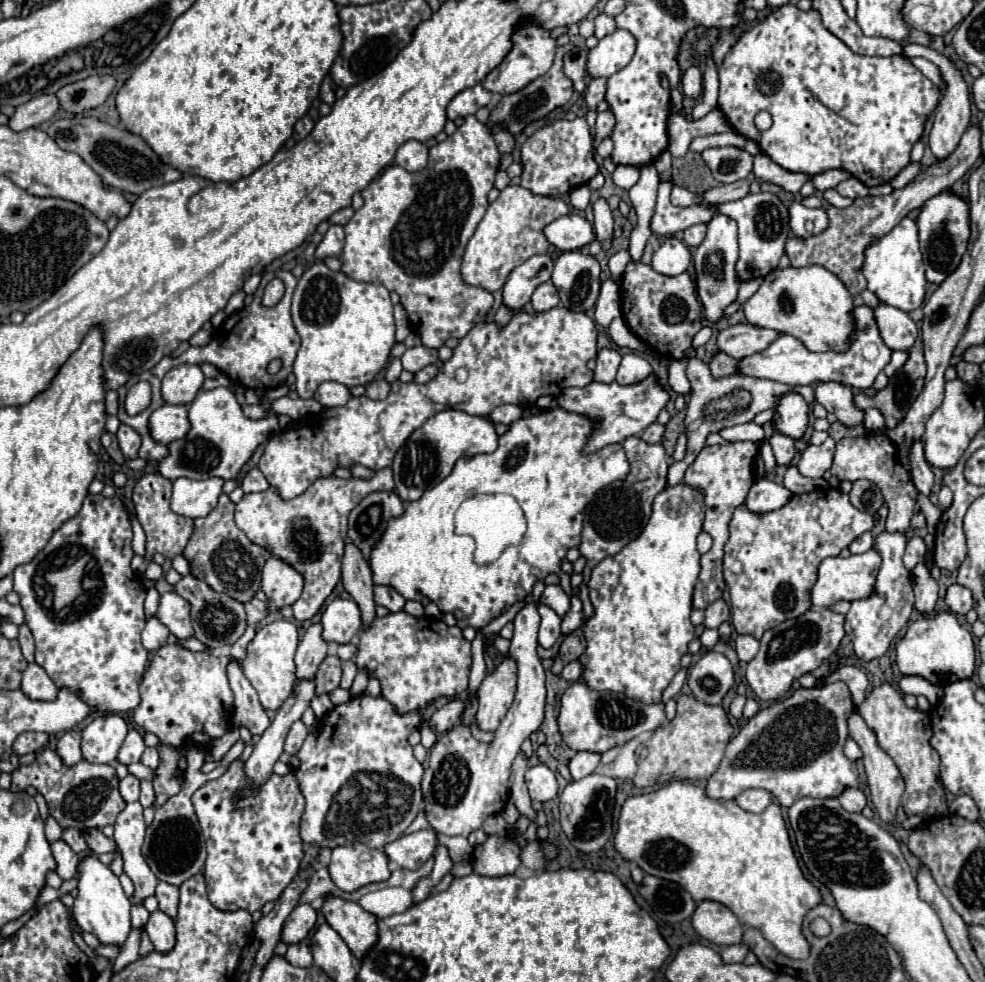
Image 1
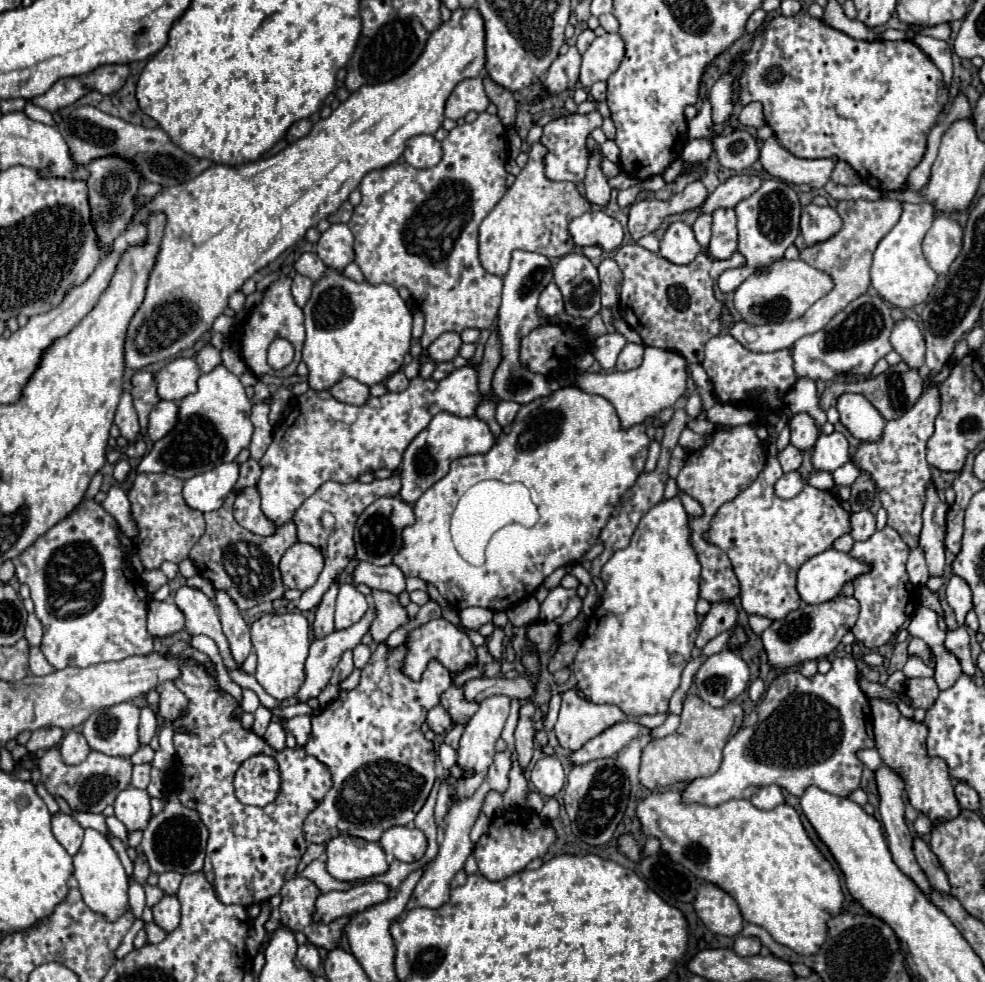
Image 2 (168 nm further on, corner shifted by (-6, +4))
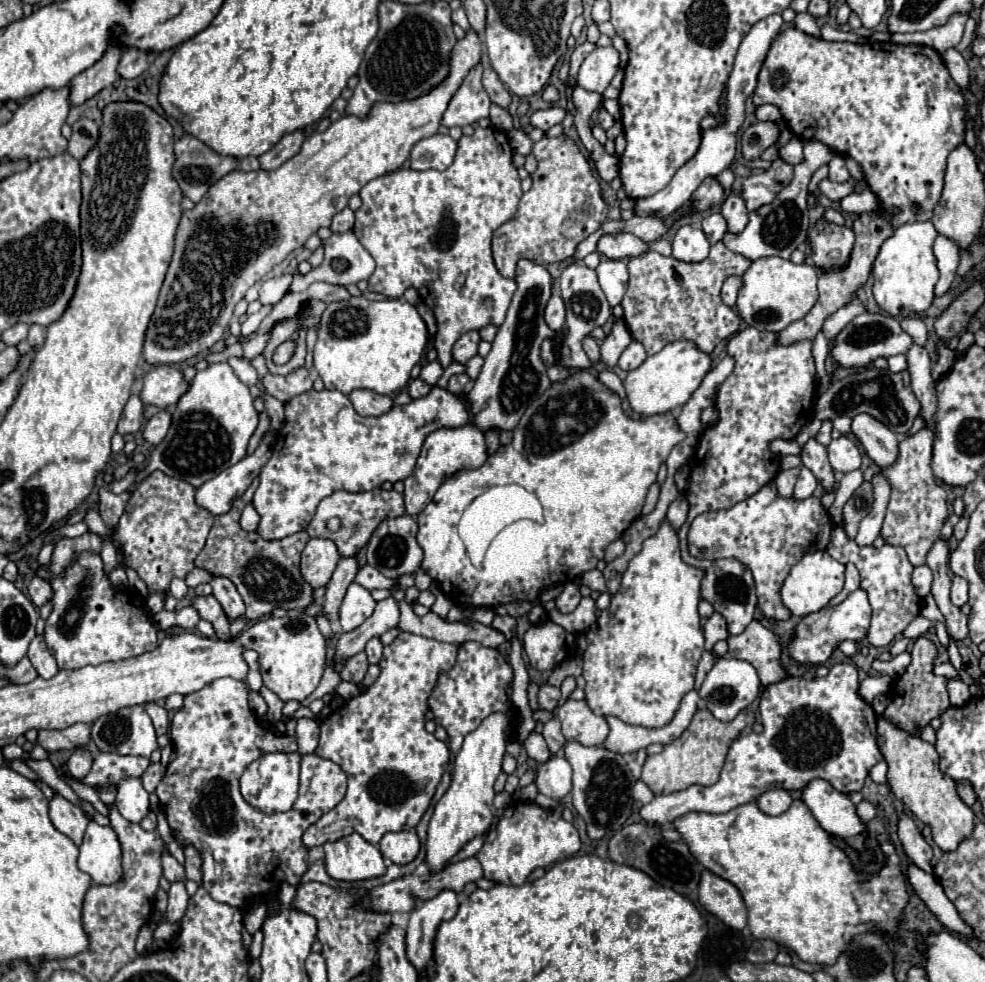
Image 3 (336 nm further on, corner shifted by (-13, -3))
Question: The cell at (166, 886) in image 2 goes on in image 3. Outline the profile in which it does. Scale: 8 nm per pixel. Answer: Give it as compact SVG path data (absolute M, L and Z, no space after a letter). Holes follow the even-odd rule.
M163 851L161 855L161 863L163 863L163 877L173 883L173 881L181 881L185 879L185 869L177 863L175 857L171 857L167 851Z

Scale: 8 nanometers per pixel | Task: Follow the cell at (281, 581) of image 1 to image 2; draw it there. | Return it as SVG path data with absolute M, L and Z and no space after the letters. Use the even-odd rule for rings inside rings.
M296 542L292 548L286 550L286 554L280 560L280 574L284 586L294 590L310 588L316 582L322 566L324 556L320 554L318 548Z

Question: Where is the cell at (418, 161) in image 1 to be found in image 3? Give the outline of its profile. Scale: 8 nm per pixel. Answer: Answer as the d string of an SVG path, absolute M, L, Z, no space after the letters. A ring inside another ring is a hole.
M431 135L427 139L421 139L411 149L409 161L411 169L425 171L425 169L447 169L457 153L457 141L453 141L449 135Z

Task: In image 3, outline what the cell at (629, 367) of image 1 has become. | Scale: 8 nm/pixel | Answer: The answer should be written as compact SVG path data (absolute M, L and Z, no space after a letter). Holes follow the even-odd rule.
M631 341L629 347L621 353L617 365L619 365L621 369L625 369L625 371L633 371L633 369L639 367L645 359L647 359L647 353L645 353L643 345L637 343L637 341Z

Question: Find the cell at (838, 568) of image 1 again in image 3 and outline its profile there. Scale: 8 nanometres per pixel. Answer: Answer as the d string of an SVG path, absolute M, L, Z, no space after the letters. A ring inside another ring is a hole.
M817 551L817 553L807 553L795 567L791 567L787 579L781 585L781 601L789 609L791 615L795 617L805 617L809 613L815 613L823 609L831 597L835 597L843 589L843 579L845 579L845 565L835 561L827 551Z

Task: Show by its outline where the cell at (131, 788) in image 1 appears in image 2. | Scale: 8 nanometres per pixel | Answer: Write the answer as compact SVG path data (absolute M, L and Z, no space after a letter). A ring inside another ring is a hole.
M140 764L140 766L134 766L134 772L132 772L132 786L134 788L146 788L150 782L150 764Z

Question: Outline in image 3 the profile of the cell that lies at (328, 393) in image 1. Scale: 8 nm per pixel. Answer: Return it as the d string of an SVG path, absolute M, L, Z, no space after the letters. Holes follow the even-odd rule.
M357 389L349 395L349 399L359 415L379 417L379 415L385 415L387 411L391 411L391 407L393 407L393 397L379 395L369 389Z

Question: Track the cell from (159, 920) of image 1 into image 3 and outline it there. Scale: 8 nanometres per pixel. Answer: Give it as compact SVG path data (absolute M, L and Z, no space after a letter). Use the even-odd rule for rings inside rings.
M183 881L171 883L171 889L169 889L169 907L167 907L165 919L169 923L181 921L181 917L183 917L183 913L187 909L187 901L189 901L189 895L185 891L185 883Z

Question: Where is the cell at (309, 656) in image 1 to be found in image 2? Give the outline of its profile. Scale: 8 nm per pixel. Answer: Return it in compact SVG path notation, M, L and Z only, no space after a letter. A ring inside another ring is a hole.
M332 584L330 590L324 594L318 610L316 610L316 618L314 618L314 624L312 624L314 638L324 638L324 636L334 632L334 602L336 602L336 594L338 594L338 584Z

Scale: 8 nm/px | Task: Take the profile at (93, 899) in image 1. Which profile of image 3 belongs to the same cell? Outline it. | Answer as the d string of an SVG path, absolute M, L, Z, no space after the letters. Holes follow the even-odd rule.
M89 821L79 851L79 869L89 873L93 883L111 885L121 879L121 845L111 827Z

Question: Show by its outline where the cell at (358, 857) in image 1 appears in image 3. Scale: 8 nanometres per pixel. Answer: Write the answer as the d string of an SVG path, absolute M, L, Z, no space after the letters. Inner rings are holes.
M351 833L333 843L325 843L325 869L337 881L365 881L381 877L387 867L375 845L359 833Z

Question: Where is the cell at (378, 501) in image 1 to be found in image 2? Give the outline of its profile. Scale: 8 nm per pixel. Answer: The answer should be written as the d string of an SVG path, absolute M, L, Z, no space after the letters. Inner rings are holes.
M382 496L374 500L358 518L356 530L354 530L354 542L356 542L356 556L362 562L370 562L376 566L388 566L392 564L392 556L398 552L402 544L402 528L410 526L414 520L412 506L400 500L400 496Z

